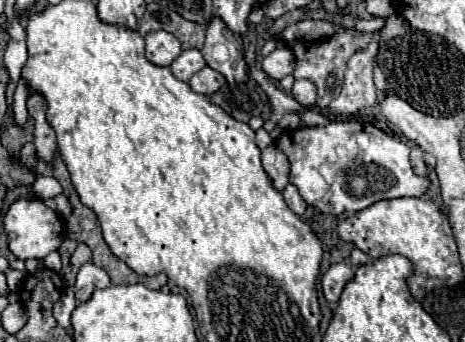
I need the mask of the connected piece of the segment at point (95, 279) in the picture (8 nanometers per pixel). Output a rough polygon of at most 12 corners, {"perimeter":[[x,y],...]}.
{"perimeter":[[84,263],[74,293],[82,303],[112,281],[104,269]]}

